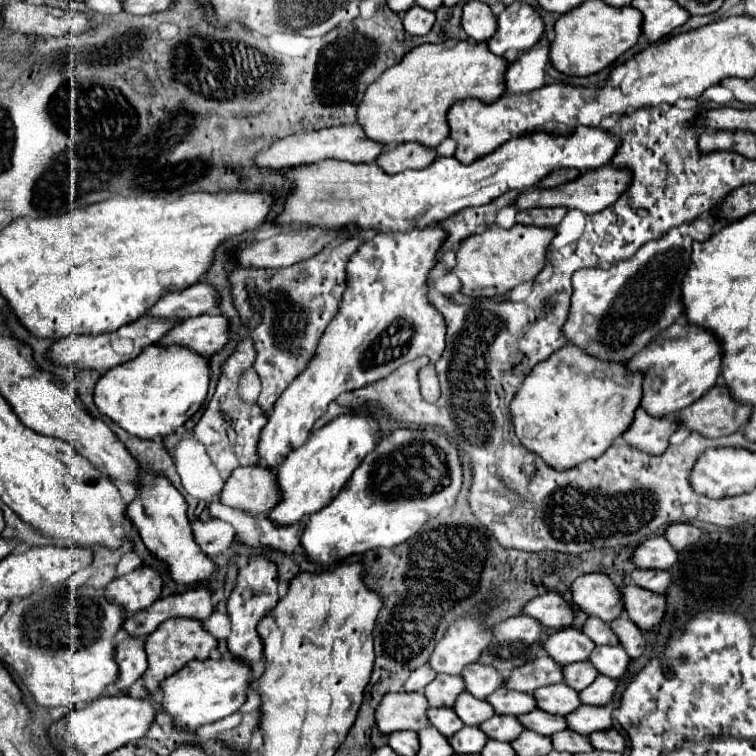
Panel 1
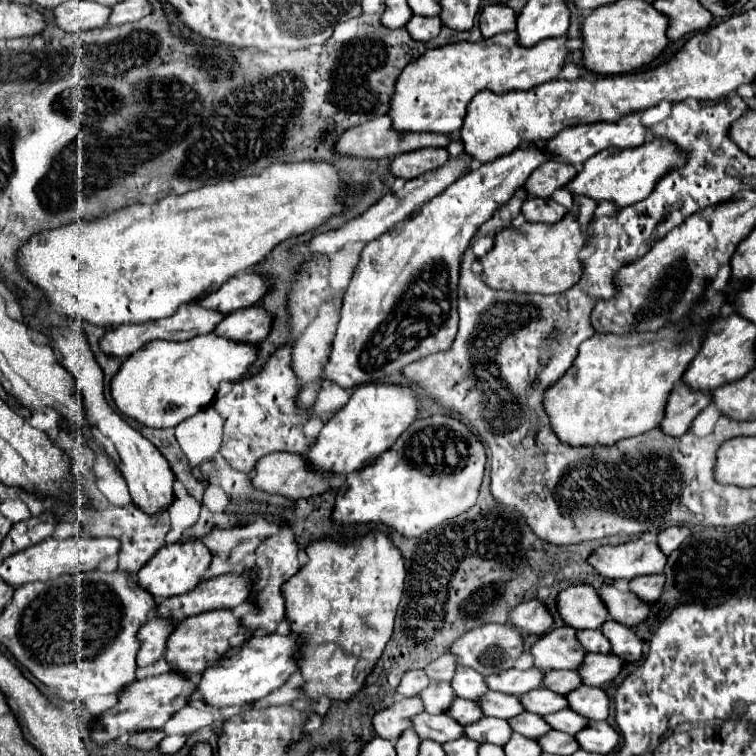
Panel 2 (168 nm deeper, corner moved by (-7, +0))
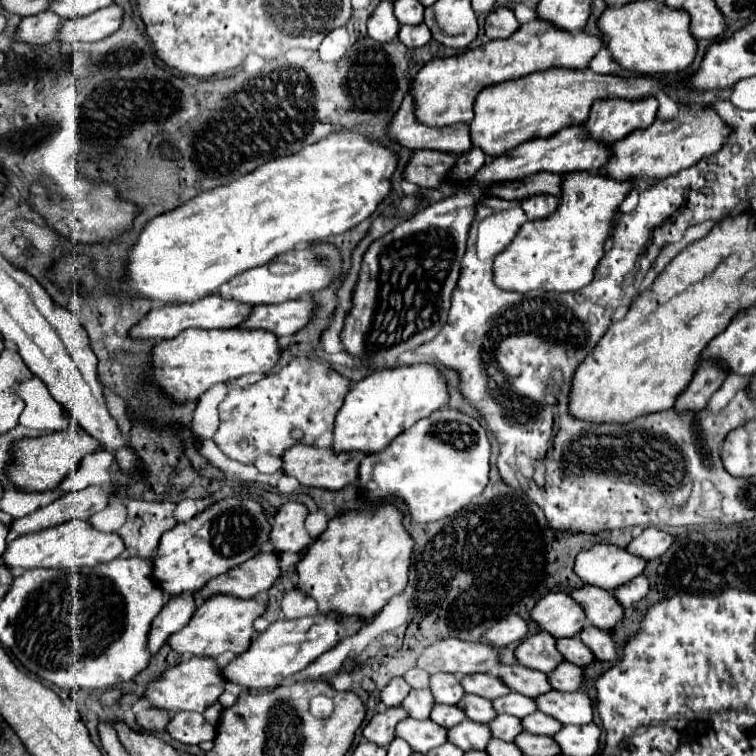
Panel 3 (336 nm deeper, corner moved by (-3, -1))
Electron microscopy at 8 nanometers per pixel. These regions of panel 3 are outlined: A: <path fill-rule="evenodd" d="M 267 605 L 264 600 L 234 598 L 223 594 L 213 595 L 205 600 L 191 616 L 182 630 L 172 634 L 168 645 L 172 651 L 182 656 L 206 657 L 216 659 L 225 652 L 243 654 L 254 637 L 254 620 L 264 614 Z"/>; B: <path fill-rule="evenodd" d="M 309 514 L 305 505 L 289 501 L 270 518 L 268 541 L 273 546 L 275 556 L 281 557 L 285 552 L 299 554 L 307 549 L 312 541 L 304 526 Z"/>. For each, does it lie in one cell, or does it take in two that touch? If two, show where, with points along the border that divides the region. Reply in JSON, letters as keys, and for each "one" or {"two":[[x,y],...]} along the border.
{"A":"one","B":"one"}

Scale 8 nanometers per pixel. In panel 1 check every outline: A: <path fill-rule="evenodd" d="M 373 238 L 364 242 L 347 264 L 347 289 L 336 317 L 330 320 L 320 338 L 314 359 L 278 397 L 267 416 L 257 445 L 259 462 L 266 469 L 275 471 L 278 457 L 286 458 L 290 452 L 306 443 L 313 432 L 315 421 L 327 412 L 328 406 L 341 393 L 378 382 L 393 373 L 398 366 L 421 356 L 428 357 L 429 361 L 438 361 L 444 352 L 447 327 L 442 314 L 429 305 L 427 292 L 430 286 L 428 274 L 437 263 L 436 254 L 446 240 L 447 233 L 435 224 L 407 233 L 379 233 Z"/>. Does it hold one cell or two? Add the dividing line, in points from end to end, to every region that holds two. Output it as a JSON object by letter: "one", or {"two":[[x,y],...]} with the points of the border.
{"A":"one"}

